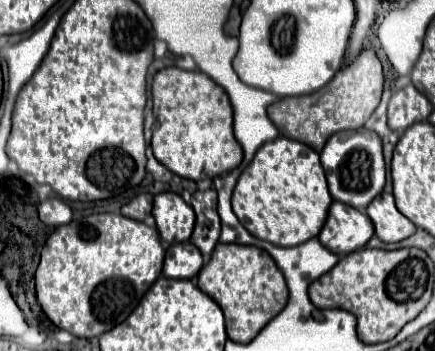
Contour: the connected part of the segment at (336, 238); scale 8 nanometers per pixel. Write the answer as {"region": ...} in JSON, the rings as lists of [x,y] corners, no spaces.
{"region":[[[333,201],[329,217],[319,233],[319,241],[333,253],[347,255],[365,247],[365,243],[373,237],[373,233],[375,229],[369,215],[345,203]]]}

